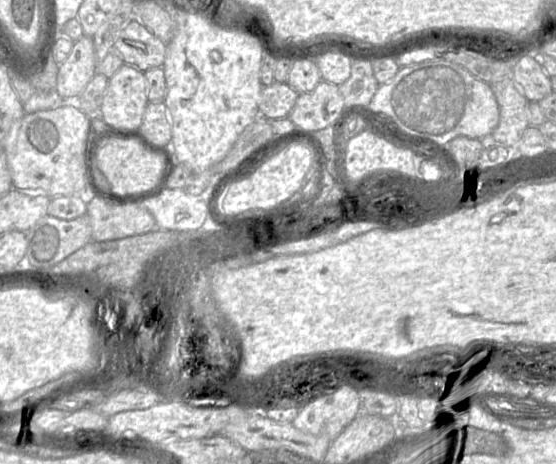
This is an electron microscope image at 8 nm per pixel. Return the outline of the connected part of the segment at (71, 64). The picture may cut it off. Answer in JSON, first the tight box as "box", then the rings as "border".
{"box":[56,35,96,98],"border":[[[83,35],[74,41],[67,59],[58,65],[56,91],[62,98],[79,96],[96,73],[96,55],[92,37]]]}

